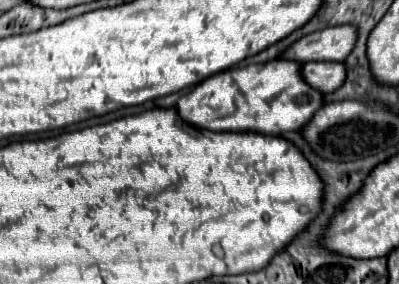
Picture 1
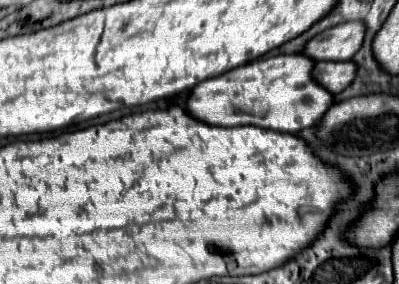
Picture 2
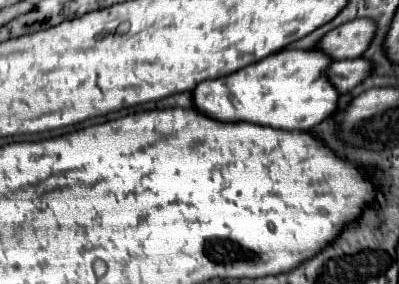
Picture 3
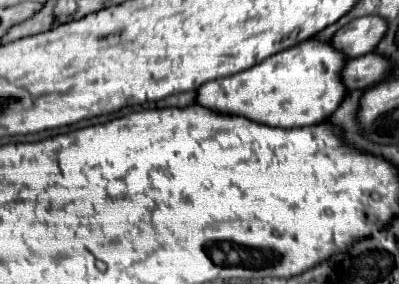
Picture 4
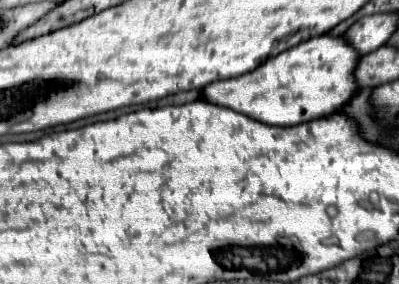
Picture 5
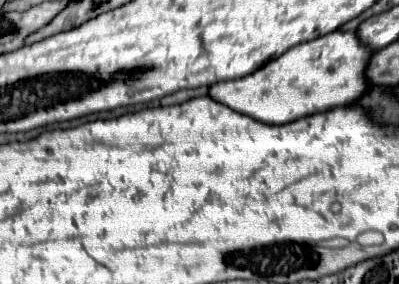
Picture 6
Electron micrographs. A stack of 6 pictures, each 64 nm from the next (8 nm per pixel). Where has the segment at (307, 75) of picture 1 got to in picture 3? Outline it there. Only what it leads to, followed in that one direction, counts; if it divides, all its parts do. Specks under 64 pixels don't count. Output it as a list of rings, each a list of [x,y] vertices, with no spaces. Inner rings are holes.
[[[362,56],[356,60],[336,60],[328,70],[328,78],[338,92],[346,94],[356,88],[360,80],[368,78],[368,60],[364,60]]]

